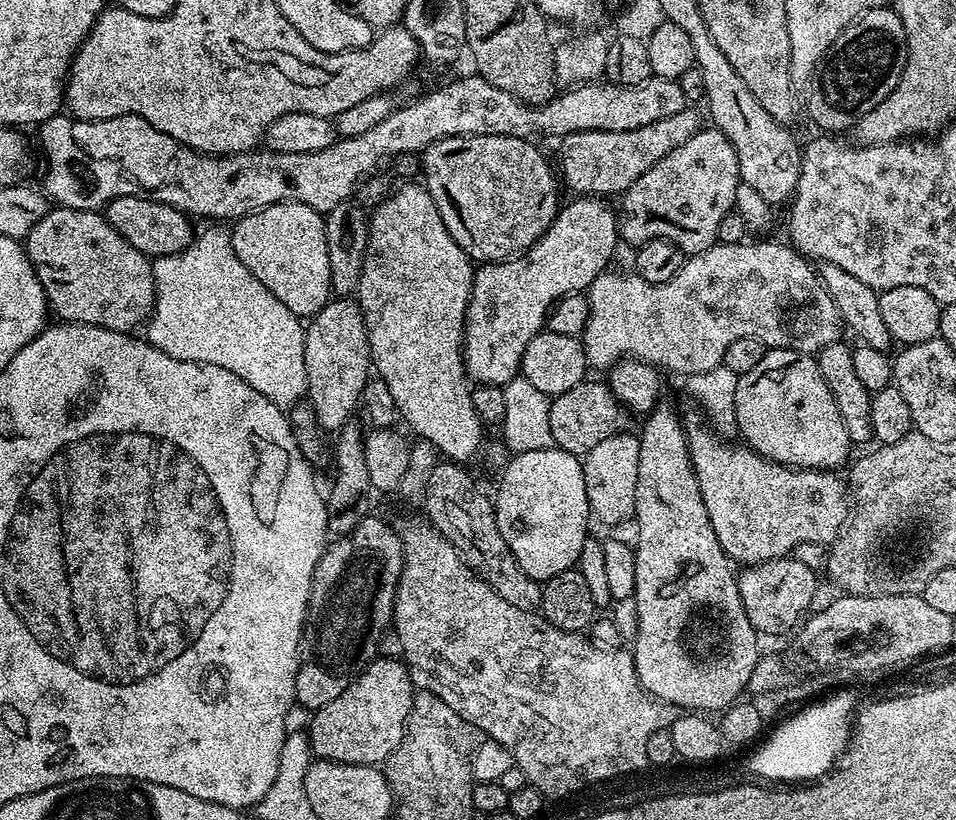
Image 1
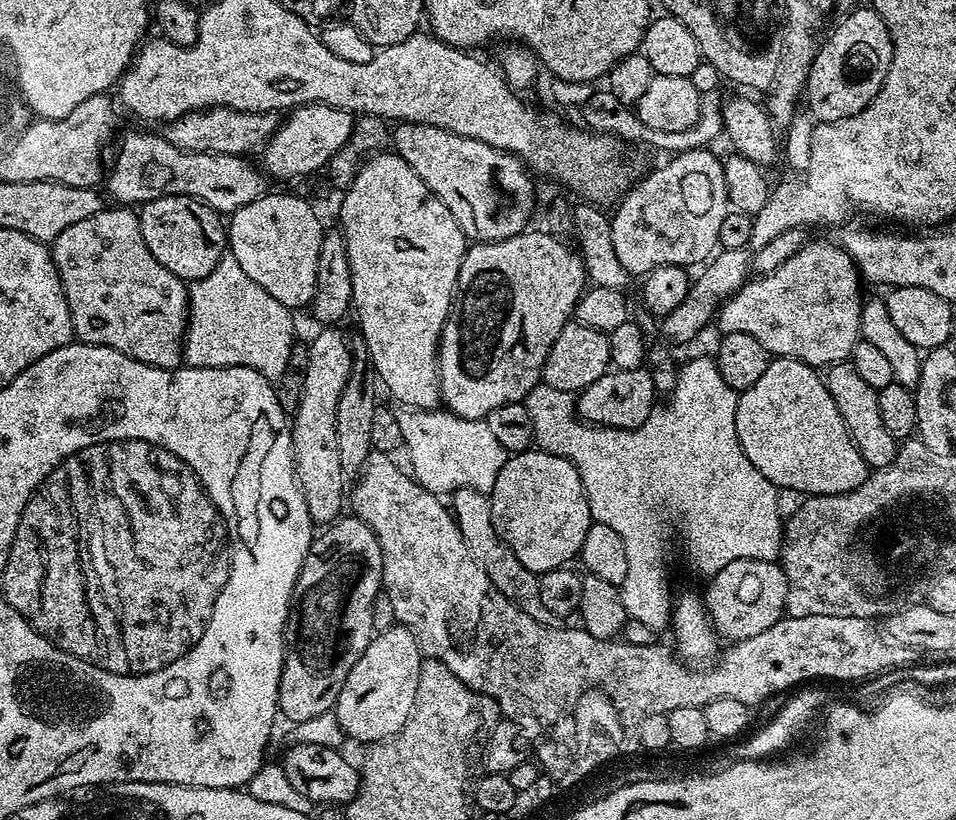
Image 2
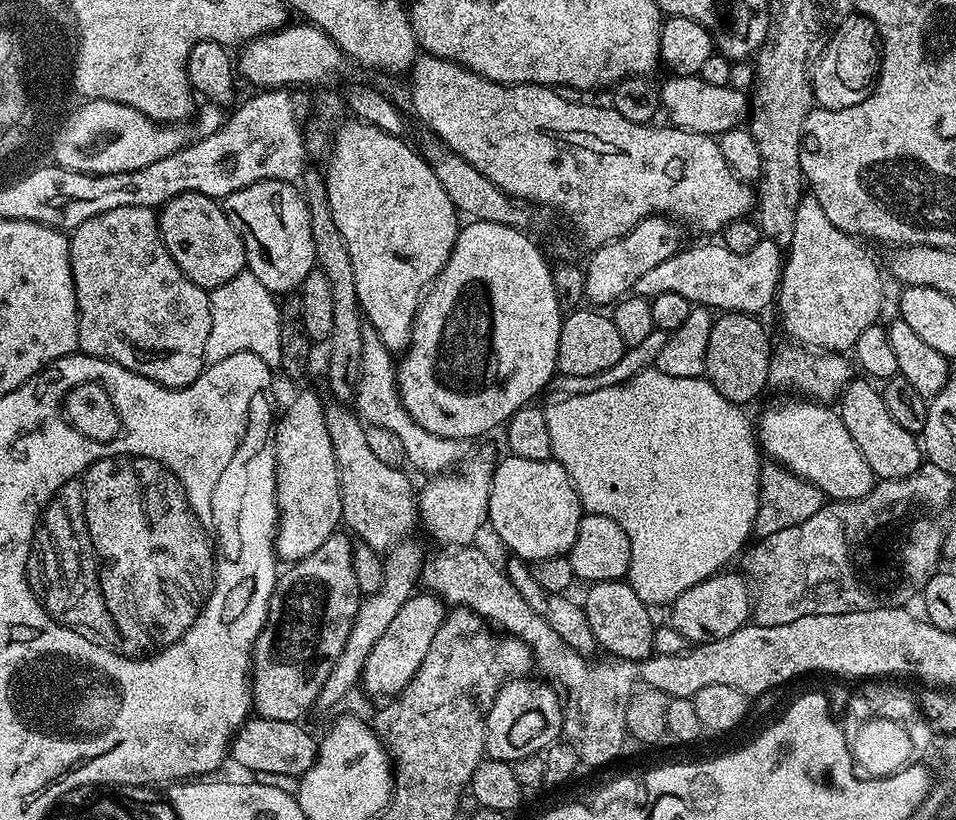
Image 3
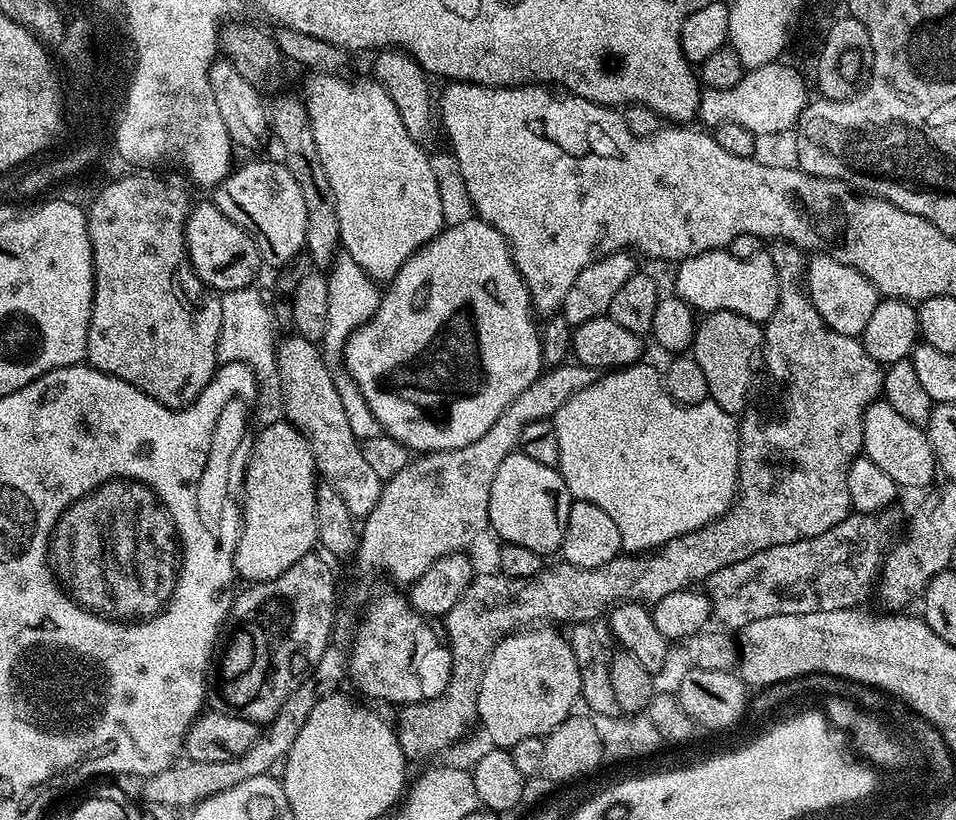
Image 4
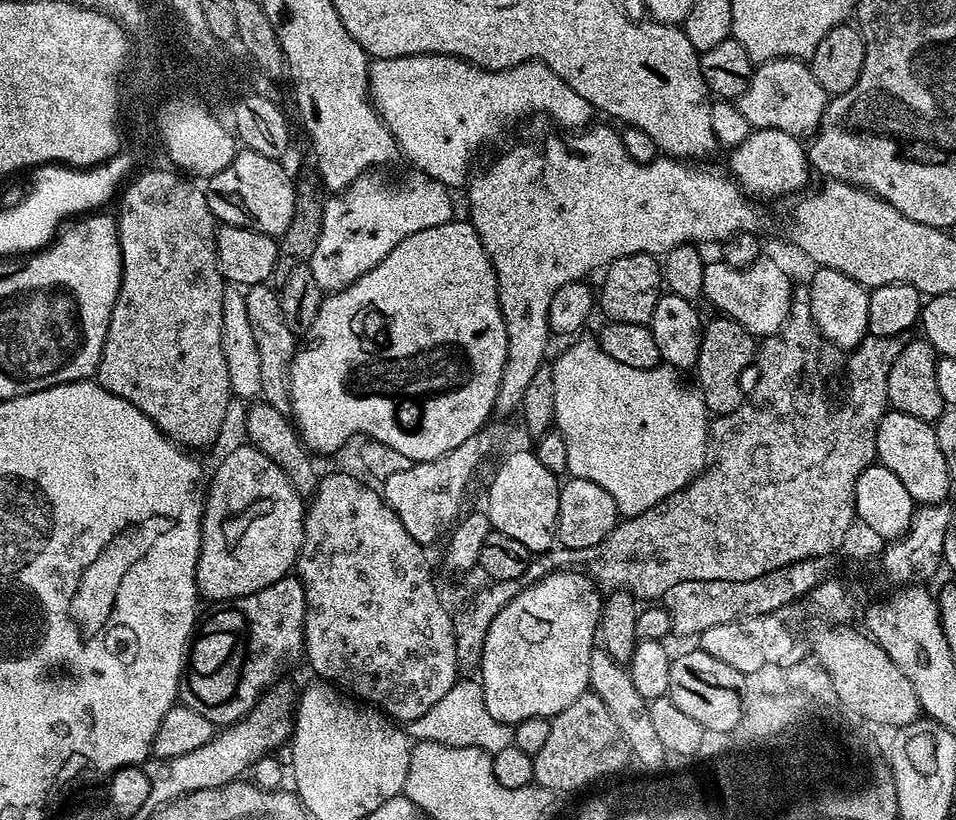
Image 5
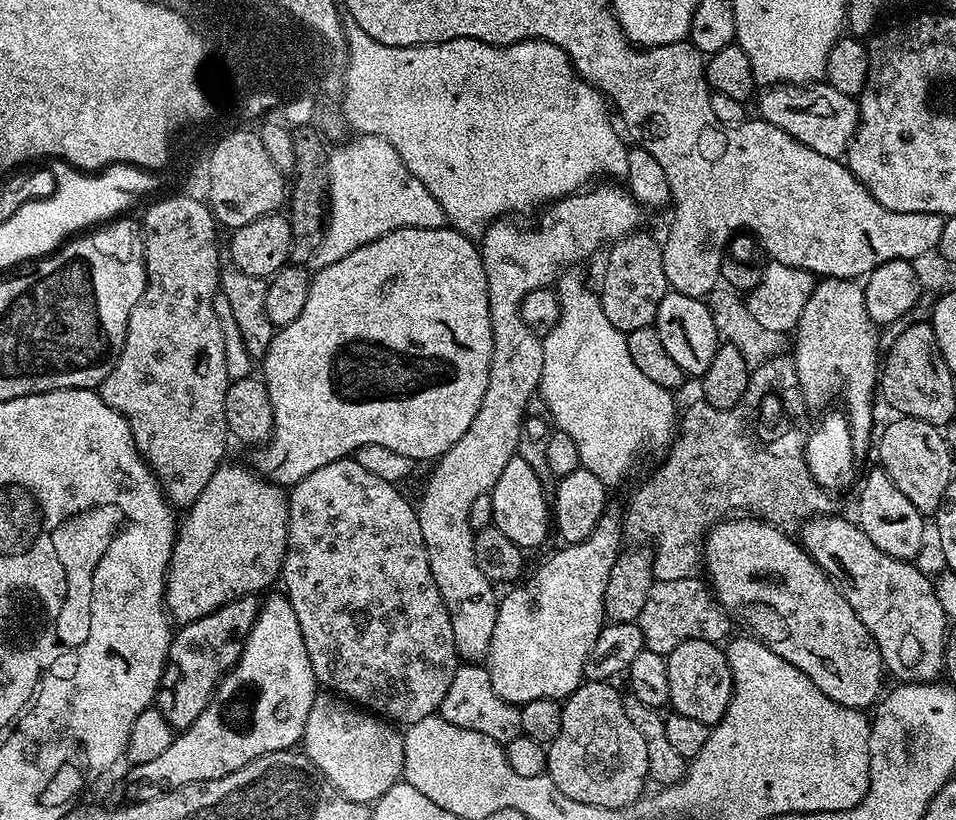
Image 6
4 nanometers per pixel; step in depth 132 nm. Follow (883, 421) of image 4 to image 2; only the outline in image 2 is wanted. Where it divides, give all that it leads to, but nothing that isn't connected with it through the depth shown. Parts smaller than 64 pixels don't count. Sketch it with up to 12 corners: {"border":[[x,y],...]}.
{"border":[[851,362],[827,365],[826,390],[869,469],[896,461],[878,390]]}

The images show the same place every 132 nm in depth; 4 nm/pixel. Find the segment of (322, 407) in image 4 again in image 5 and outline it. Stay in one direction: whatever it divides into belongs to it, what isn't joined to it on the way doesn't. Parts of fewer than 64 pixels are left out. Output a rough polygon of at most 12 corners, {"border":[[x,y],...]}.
{"border":[[275,287],[244,292],[262,362],[263,403],[287,413],[298,336]]}

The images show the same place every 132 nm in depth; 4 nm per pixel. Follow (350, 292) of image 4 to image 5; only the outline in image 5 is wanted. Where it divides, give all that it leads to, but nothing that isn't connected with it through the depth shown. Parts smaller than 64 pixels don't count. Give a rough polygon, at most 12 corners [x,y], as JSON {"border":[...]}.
{"border":[[373,170],[324,200],[325,293],[453,219],[449,185]]}

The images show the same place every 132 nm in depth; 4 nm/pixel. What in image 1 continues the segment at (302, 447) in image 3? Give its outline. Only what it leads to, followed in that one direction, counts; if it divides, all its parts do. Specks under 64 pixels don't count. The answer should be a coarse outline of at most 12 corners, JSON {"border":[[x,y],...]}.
{"border":[[329,299],[304,334],[307,403],[325,433],[373,371],[359,303]]}

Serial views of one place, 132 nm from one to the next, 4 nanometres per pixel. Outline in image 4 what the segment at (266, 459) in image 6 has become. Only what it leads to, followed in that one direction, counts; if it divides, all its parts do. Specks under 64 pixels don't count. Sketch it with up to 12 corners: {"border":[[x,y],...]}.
{"border":[[449,223],[344,343],[381,429],[470,446],[545,367],[512,251]]}

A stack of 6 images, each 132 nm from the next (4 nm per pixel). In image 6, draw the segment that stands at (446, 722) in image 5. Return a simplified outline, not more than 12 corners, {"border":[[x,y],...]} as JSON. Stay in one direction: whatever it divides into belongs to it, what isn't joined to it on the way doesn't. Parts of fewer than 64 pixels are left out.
{"border":[[461,663],[439,715],[503,744],[521,712],[495,694],[487,667]]}

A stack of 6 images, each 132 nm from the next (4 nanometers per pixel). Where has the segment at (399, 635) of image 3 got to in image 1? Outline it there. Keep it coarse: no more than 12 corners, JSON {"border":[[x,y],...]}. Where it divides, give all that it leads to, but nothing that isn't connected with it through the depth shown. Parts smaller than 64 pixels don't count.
{"border":[[376,658],[311,713],[311,755],[383,765],[402,742],[414,685]]}

